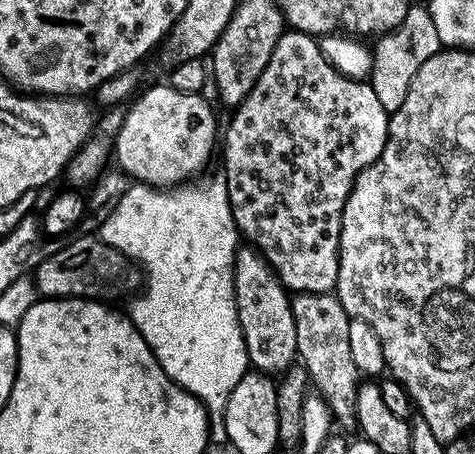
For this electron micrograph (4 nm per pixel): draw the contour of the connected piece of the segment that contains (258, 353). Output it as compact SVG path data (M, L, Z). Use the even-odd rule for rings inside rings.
M250 244L240 245L235 252L235 271L233 272L235 303L242 336L246 344L248 361L254 369L276 375L285 372L296 361L296 322L292 318L291 298L287 289L279 282L279 277L271 270L271 265L263 255Z

